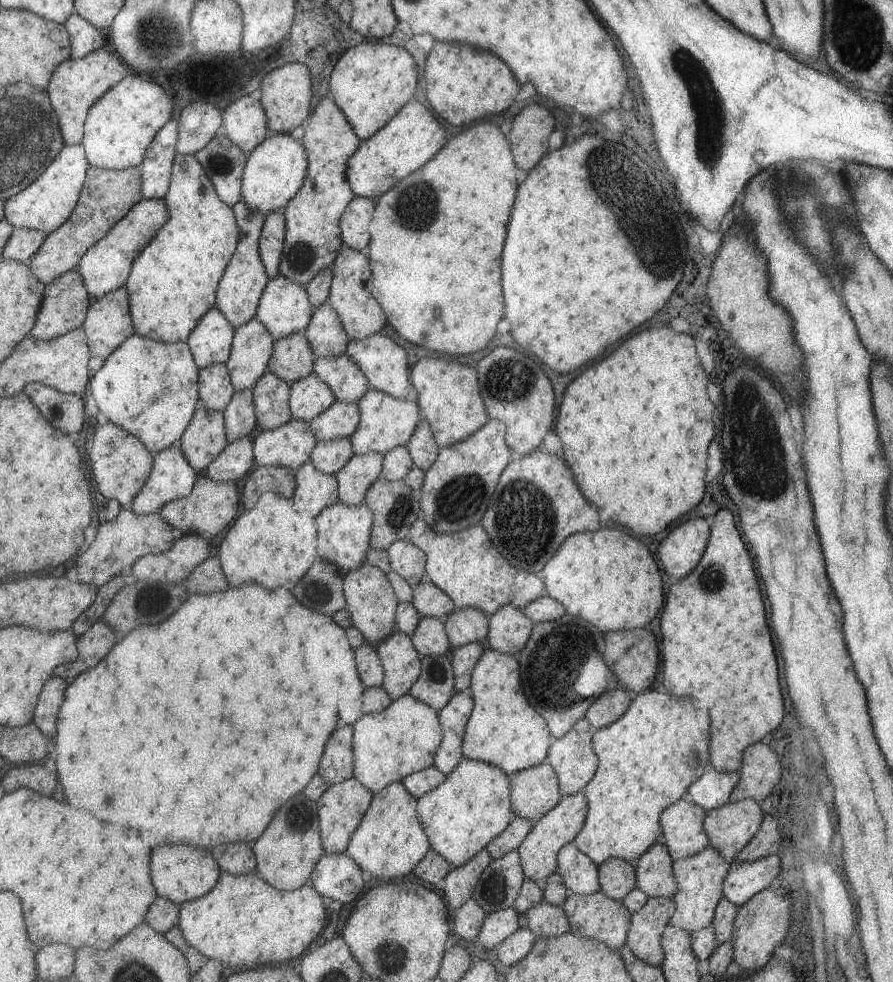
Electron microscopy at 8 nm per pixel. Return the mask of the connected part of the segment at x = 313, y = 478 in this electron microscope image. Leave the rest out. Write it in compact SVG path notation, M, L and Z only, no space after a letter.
M309 461L294 473L295 488L292 501L297 510L316 517L325 507L338 501L335 475L319 472Z

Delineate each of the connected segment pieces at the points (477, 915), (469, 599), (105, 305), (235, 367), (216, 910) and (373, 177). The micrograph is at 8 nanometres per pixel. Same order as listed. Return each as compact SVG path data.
M469 899L453 911L453 934L465 944L474 941L484 918L483 910L473 899Z
M417 517L409 529L407 539L425 553L425 579L442 590L454 602L455 610L473 607L490 616L503 605L513 605L522 611L525 605L533 599L547 596L543 581L533 573L511 566L497 552L485 529L479 524L456 533L443 534L431 530L423 518Z
M124 285L101 295L88 304L82 324L91 357L105 360L126 338L135 332L130 319Z
M255 317L234 329L230 355L224 365L235 391L252 389L256 380L266 371L273 341L267 329Z
M221 872L215 886L207 894L180 904L177 928L189 946L206 959L219 961L222 966L273 966L281 960L297 958L313 946L315 936L325 924L325 908L321 897L309 883L292 891L280 891L261 880L256 872L244 875Z
M411 100L401 106L397 114L394 114L393 118L390 118L385 123L385 126L382 126L368 139L360 141L357 150L354 150L354 153L350 154L347 159L346 181L349 183L354 195L375 201L378 196L381 196L386 190L389 190L398 180L401 180L410 172L423 166L429 159L432 159L434 154L445 146L446 142L445 129L437 122L437 118L418 101Z

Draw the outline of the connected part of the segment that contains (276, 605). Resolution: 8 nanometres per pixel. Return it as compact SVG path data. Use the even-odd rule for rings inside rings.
M245 582L245 586L227 586L227 590L209 596L188 595L185 602L164 621L138 626L125 633L91 670L80 672L67 683L56 718L57 776L69 806L87 810L93 814L93 818L105 824L117 824L129 830L141 828L141 834L147 832L147 842L153 846L175 842L210 849L219 842L256 841L273 813L286 800L302 792L316 775L325 743L337 724L337 700L355 700L361 696L363 689L354 661L354 650L345 631L331 620L330 615L323 616L299 606L287 586L263 584L261 588L255 586L255 582Z

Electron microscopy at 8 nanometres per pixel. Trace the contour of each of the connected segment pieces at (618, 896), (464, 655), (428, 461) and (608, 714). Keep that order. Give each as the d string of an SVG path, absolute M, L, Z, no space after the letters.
M609 857L598 864L600 891L610 899L620 901L636 886L633 865L619 857Z
M469 643L450 650L455 692L468 692L473 667L484 649L484 644Z
M421 417L409 442L405 445L415 467L424 472L433 464L438 446L433 438L429 423Z
M616 686L601 693L586 710L585 719L592 730L600 729L615 722L628 709L630 700L627 691Z

